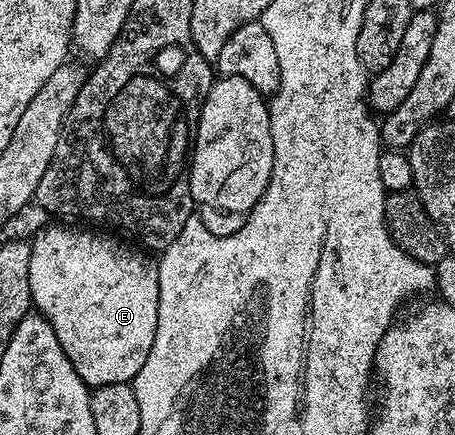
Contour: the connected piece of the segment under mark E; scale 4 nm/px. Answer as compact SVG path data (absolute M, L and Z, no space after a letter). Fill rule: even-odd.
M53 223L46 229L38 231L31 237L31 263L29 264L29 282L31 283L31 301L36 312L45 317L51 323L67 359L71 359L71 367L83 379L83 383L90 387L99 385L123 385L132 382L134 375L147 363L147 355L151 355L151 343L155 343L155 331L157 330L157 320L159 319L159 271L157 261L154 258L144 257L141 253L136 253L125 241L120 241L112 232L96 233L96 228L85 227L76 229L73 223Z

